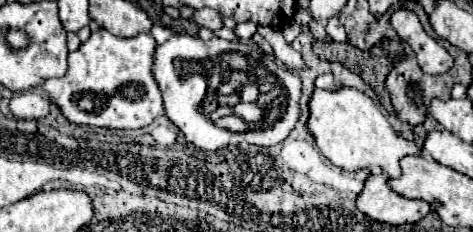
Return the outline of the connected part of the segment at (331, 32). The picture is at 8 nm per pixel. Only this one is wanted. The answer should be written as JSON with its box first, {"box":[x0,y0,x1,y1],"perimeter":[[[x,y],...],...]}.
{"box":[326,18,346,42],"perimeter":[[[330,18],[328,24],[326,24],[326,32],[332,40],[336,42],[346,42],[346,32],[344,32],[344,26],[338,22],[338,18]]]}

